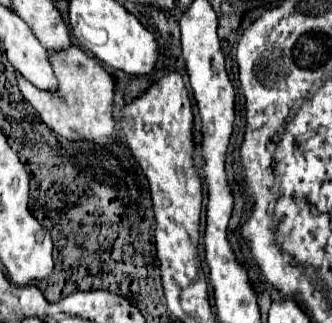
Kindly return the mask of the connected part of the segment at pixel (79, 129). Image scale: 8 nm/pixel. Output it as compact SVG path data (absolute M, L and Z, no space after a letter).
M72 45L64 51L48 51L50 65L58 79L56 91L42 91L24 79L16 71L18 87L24 99L36 109L40 119L64 139L88 139L96 143L108 143L114 135L114 117L112 117L112 97L114 97L114 79L104 71L98 59L86 55L80 47Z

